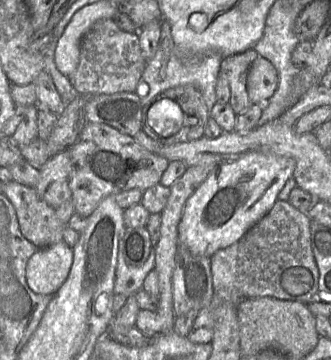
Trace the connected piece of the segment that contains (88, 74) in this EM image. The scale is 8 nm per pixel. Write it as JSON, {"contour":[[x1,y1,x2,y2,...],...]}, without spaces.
{"contour":[[101,19,83,36,79,63,68,78,76,94,84,97,130,93,137,90,146,64,147,60,142,55,138,33,122,31,112,19]]}

